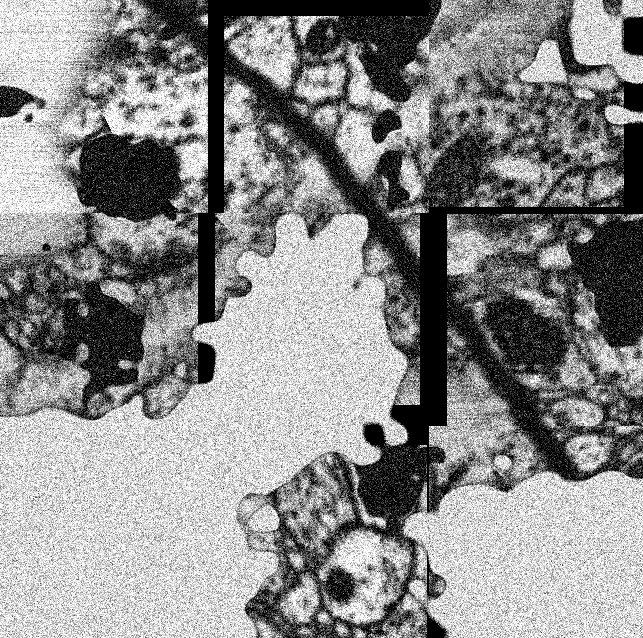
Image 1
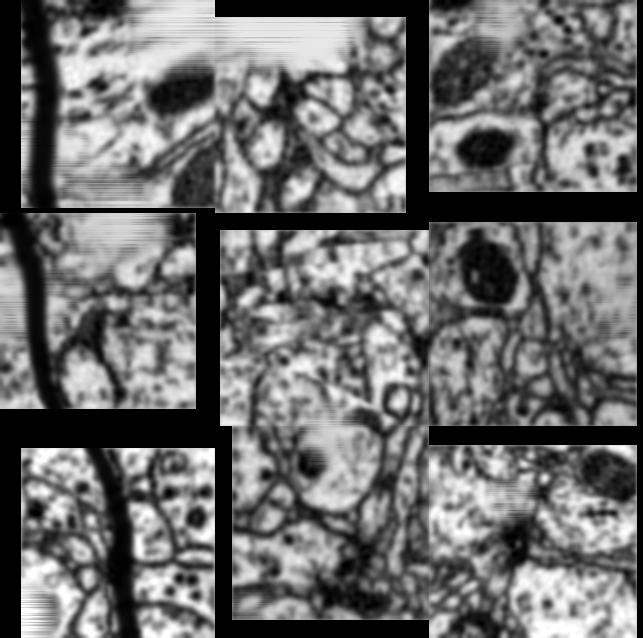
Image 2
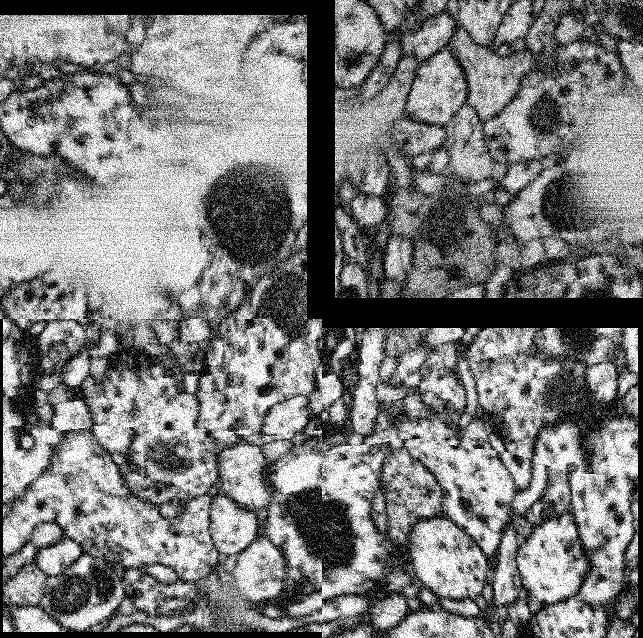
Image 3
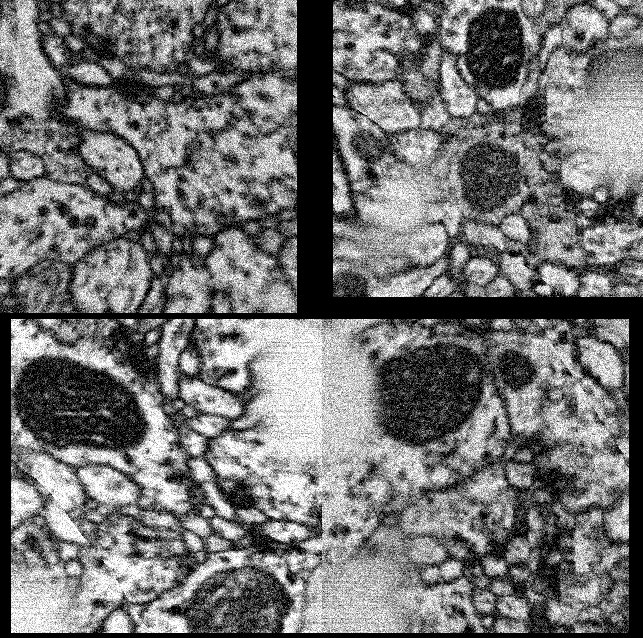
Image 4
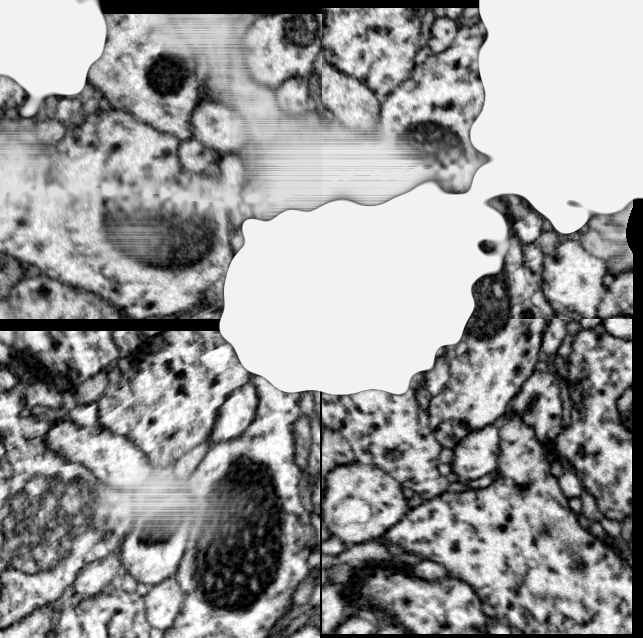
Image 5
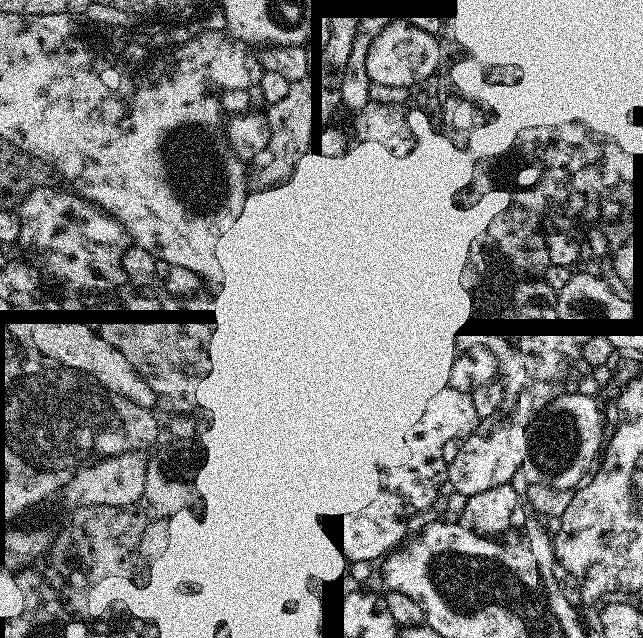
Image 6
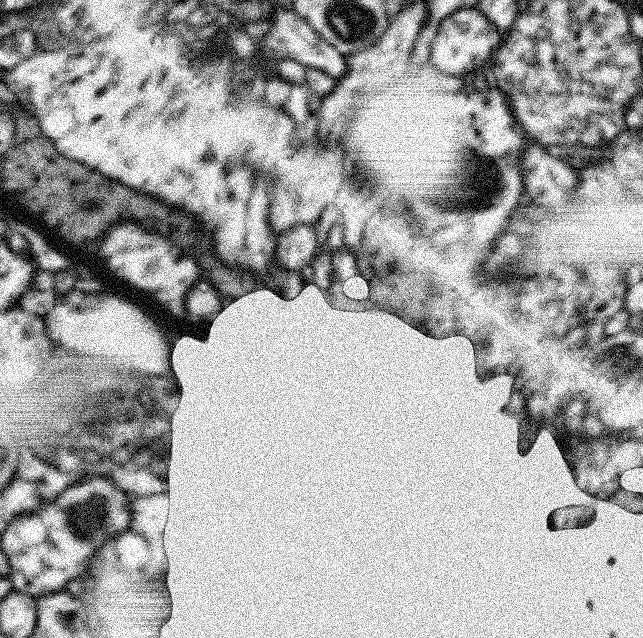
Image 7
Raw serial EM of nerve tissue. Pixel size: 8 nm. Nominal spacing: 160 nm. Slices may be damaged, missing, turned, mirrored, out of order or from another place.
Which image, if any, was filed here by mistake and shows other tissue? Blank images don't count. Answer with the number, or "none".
none

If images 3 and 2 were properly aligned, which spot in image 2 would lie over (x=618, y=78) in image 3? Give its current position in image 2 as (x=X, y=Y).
(x=565, y=28)

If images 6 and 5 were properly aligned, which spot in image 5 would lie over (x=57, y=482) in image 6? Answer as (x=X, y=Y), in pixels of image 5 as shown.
(x=51, y=591)

